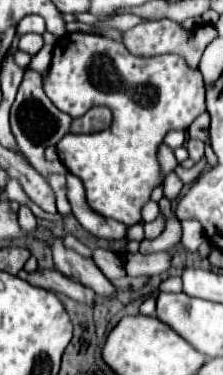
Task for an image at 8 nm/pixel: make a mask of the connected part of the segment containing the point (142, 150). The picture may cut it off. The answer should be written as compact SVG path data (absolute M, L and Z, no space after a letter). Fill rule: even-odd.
M74 32L62 36L54 46L52 66L48 80L44 84L46 96L52 104L66 112L72 118L84 116L94 106L108 106L112 110L112 124L108 130L94 134L66 134L58 144L60 162L82 180L86 190L86 202L90 208L106 218L118 220L126 226L140 222L140 210L150 200L150 194L156 184L160 184L160 168L156 160L158 146L170 130L186 130L192 120L206 110L204 104L204 82L200 70L194 70L186 64L182 56L174 54L156 55L152 58L132 56L124 44L98 34Z

